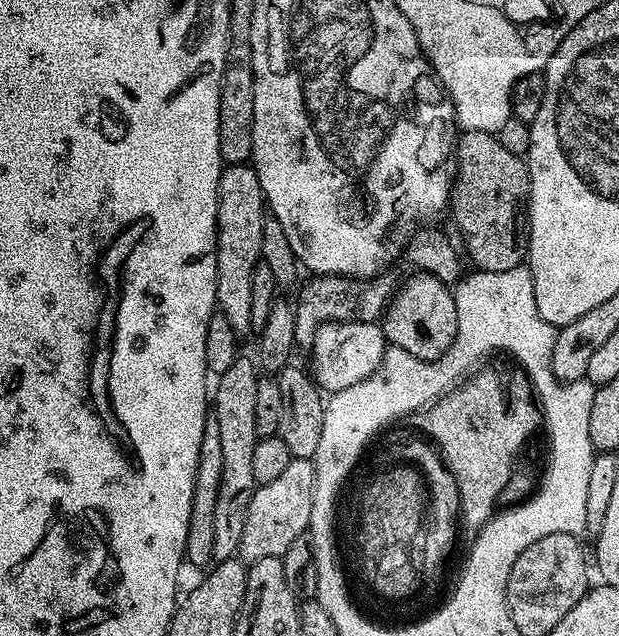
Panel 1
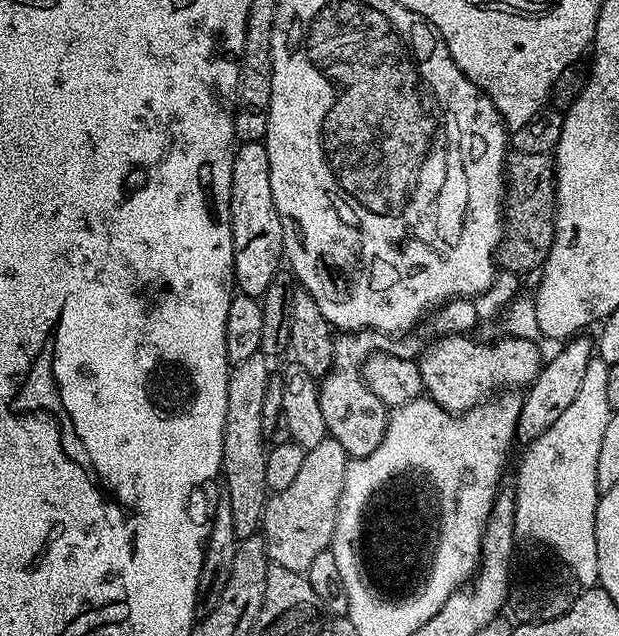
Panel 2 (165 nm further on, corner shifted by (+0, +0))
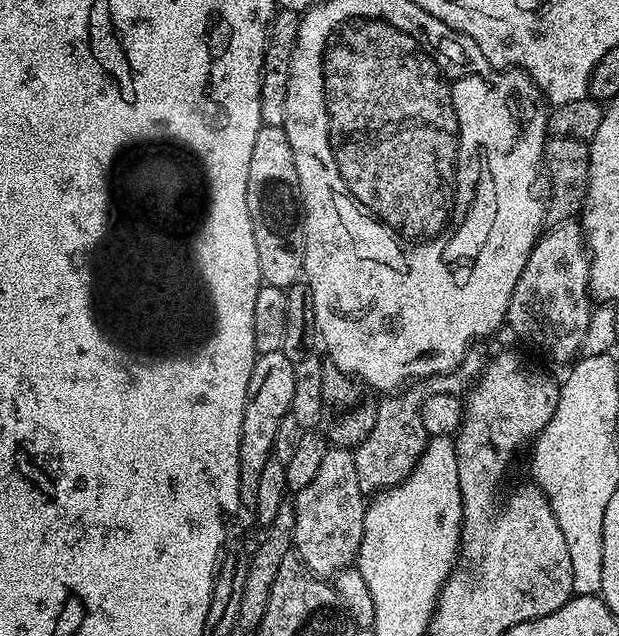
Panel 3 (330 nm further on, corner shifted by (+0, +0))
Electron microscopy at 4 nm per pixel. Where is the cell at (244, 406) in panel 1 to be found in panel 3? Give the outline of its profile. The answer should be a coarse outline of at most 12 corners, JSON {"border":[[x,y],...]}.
{"border":[[261,352],[238,450],[240,503],[255,505],[275,435],[294,402],[296,365]]}

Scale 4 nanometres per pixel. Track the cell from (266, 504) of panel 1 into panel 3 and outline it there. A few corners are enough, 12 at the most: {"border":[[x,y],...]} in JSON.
{"border":[[329,447],[294,496],[295,555],[315,576],[355,565],[366,494]]}

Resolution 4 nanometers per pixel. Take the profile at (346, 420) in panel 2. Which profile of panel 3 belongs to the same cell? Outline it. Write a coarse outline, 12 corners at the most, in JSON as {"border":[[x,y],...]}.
{"border":[[392,394],[352,452],[358,486],[401,484],[424,453],[420,417]]}

